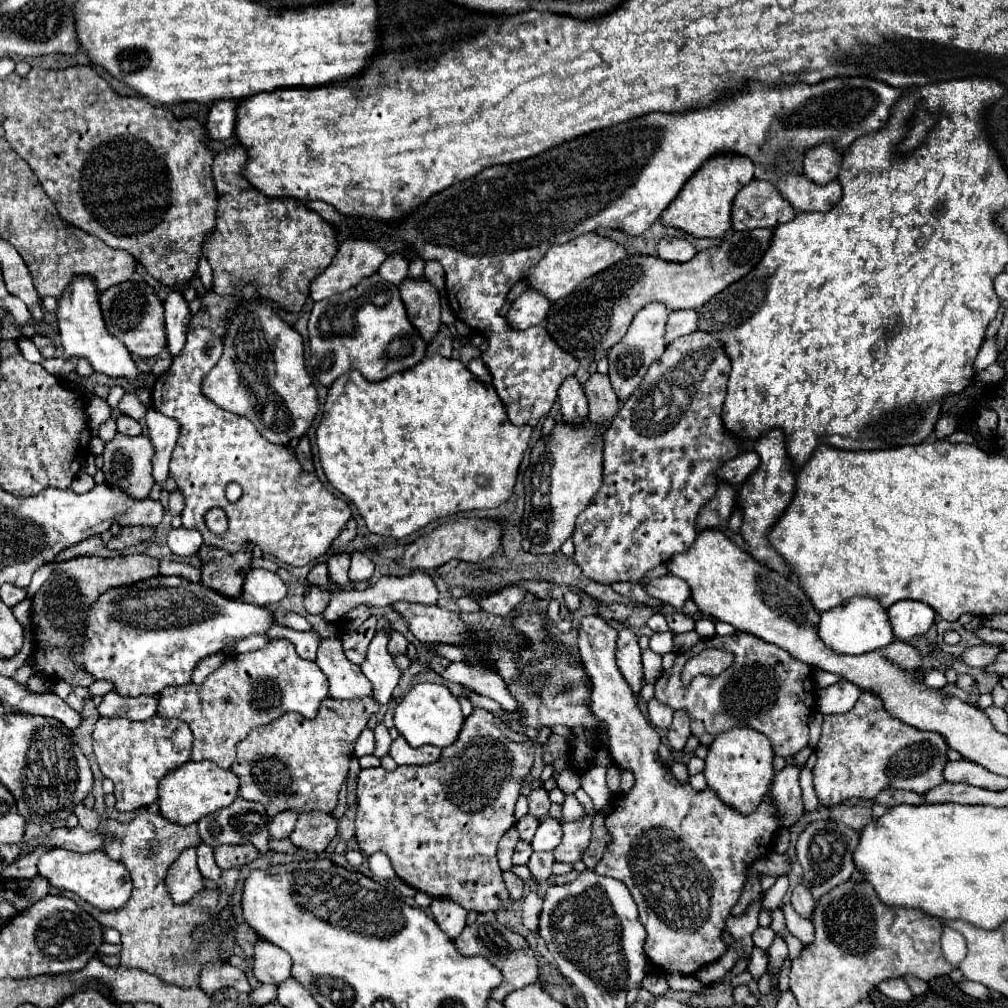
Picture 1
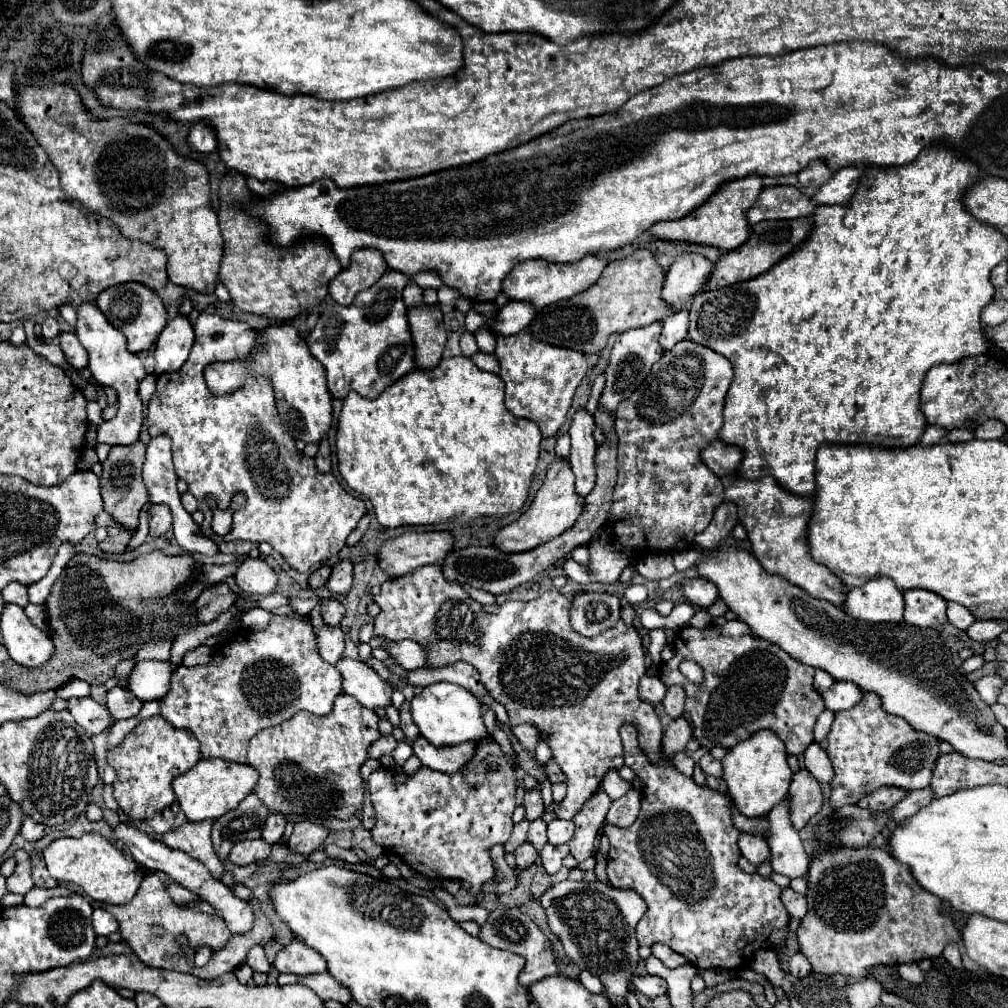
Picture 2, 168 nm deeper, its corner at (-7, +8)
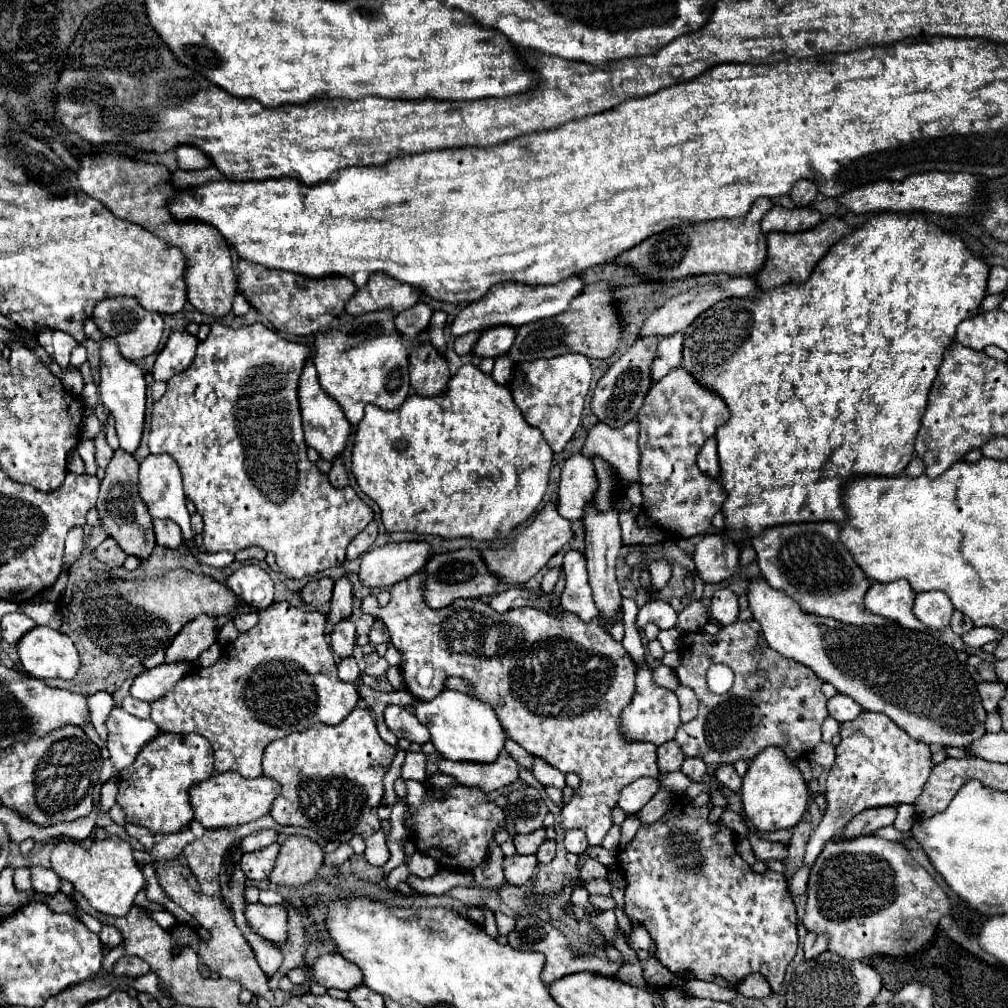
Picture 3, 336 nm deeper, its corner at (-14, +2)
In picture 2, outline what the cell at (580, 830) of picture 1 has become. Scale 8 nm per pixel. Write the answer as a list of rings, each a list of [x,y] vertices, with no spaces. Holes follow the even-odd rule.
[[[596,791],[596,795],[592,795],[588,803],[584,803],[582,811],[574,815],[572,821],[576,825],[576,831],[574,831],[574,837],[568,841],[568,845],[570,845],[570,855],[576,861],[584,861],[592,857],[598,827],[604,821],[610,809],[610,803],[612,799],[604,791]]]

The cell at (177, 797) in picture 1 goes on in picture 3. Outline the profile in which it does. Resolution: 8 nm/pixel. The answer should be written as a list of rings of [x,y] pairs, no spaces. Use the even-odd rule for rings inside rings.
[[[215,773],[207,781],[191,787],[191,805],[195,809],[195,821],[199,821],[205,829],[221,829],[221,827],[237,827],[249,821],[255,821],[271,811],[275,797],[279,797],[281,785],[273,779],[245,779],[239,773]]]

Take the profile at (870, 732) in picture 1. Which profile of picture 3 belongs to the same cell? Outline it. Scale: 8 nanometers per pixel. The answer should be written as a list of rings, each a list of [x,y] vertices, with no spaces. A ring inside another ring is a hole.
[[[863,711],[855,721],[841,725],[841,743],[835,747],[837,759],[827,777],[827,811],[807,841],[805,865],[813,865],[823,845],[861,811],[871,807],[887,807],[913,803],[921,795],[927,777],[931,775],[931,751],[925,743],[911,739],[887,715]]]

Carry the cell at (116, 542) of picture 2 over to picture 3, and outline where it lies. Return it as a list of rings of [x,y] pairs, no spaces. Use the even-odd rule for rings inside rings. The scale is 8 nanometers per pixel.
[[[107,537],[107,539],[95,549],[95,557],[97,557],[101,563],[109,565],[109,567],[121,567],[123,561],[127,559],[127,555],[119,549],[119,545],[115,543],[115,539],[111,539],[111,537]]]

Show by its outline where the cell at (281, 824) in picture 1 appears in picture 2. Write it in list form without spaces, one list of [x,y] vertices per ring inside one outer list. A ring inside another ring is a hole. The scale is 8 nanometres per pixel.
[[[272,813],[272,815],[268,815],[268,819],[266,819],[266,825],[264,825],[264,831],[262,831],[262,839],[266,841],[266,843],[278,843],[280,839],[282,839],[282,835],[284,835],[284,827],[286,827],[286,817],[284,815],[280,815],[280,813]]]

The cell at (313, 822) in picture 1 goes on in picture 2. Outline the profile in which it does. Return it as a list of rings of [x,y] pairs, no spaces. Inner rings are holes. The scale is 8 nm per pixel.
[[[300,821],[300,823],[294,825],[294,831],[288,839],[290,851],[302,853],[302,855],[318,851],[324,845],[328,835],[330,835],[330,831],[324,825],[312,823],[312,821]]]

